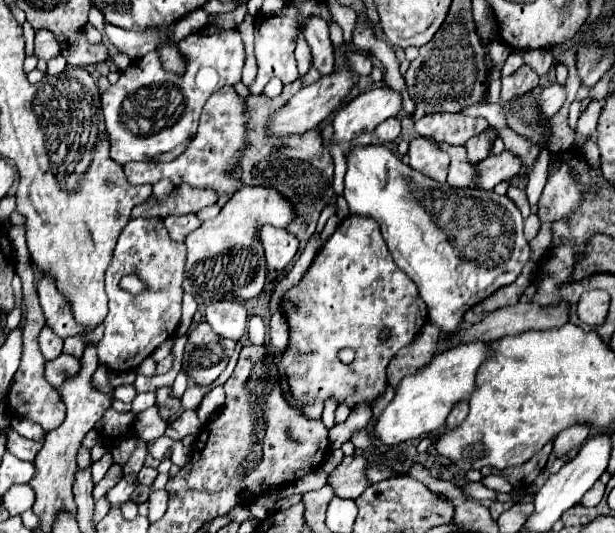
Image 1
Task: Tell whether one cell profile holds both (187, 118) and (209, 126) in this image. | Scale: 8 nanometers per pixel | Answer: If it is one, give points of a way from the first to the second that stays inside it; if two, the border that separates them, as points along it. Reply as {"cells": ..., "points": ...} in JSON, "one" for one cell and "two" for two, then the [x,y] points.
{"cells":"two","points":[[177,157],[185,151],[185,148],[192,143],[193,138],[197,135],[203,108],[207,100],[213,95],[213,92],[220,88]]}

